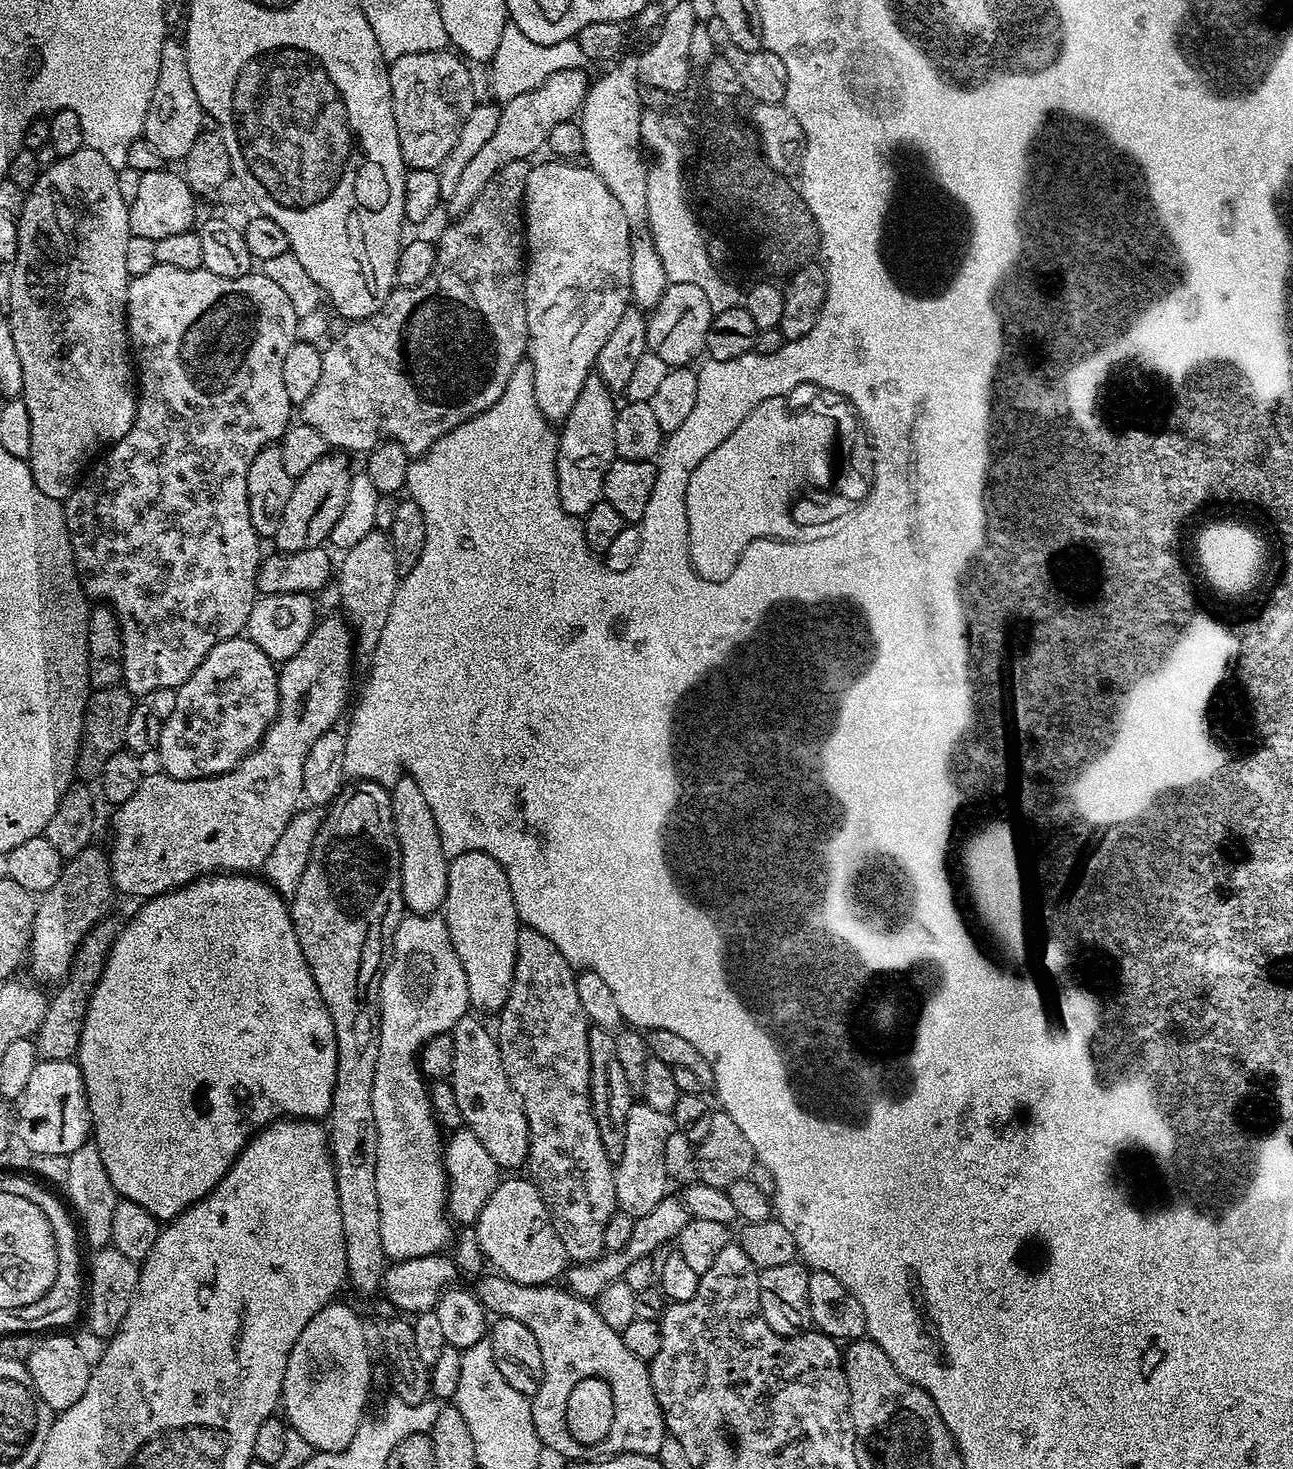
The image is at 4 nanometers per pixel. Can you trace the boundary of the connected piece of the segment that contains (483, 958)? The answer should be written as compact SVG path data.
M485 852L451 857L442 915L450 930L450 942L454 942L454 950L462 962L462 970L466 970L469 1005L473 1009L481 1008L476 1009L481 1013L499 1013L514 982L518 934L522 927L504 867Z

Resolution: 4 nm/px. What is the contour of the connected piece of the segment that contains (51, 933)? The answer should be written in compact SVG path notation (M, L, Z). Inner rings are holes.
M91 844L80 851L76 856L71 857L64 865L63 872L57 882L44 892L38 900L36 913L34 914L34 926L32 927L32 937L28 943L26 953L26 968L29 968L31 979L41 985L55 985L65 979L72 965L74 954L86 934L93 928L99 920L105 919L112 898L116 896L115 884L112 882L111 861L107 851L96 848Z

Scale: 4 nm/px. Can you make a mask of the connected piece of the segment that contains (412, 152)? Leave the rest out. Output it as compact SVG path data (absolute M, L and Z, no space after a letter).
M455 51L427 52L426 54L402 54L402 58L388 64L390 94L394 122L398 126L398 138L402 146L402 158L409 169L439 169L440 164L454 150L458 134L462 134L462 122L476 109L478 97L472 85L472 72L469 65Z

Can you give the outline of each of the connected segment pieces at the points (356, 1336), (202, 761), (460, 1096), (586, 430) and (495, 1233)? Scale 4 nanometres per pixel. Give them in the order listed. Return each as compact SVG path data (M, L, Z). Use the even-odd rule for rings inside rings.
M339 1302L318 1310L318 1314L306 1322L306 1330L302 1330L298 1342L294 1342L294 1350L290 1350L286 1374L282 1378L280 1404L289 1429L297 1431L316 1452L340 1452L350 1446L360 1421L366 1416L364 1403L368 1400L368 1391L374 1387L373 1367L374 1361L368 1357L368 1336L364 1333L359 1314Z
M243 635L230 638L226 642L218 642L206 658L175 689L176 701L172 704L172 713L163 717L164 725L160 735L159 767L165 776L182 778L183 780L200 780L203 776L217 776L228 772L244 757L257 748L266 730L276 720L276 712L280 708L280 677L277 665L258 645Z
M469 1014L462 1017L450 1033L454 1042L454 1066L450 1077L452 1096L456 1099L456 1108L460 1111L461 1118L464 1119L463 1123L478 1138L478 1142L486 1146L490 1158L494 1158L497 1166L502 1170L523 1169L528 1159L528 1147L530 1146L530 1130L526 1122L524 1107L520 1101L520 1095L514 1090L514 1086L510 1086L510 1078L504 1069L497 1037L493 1033L491 1036L487 1026L479 1020L481 1017L475 1015Z
M589 374L570 414L558 432L556 473L562 510L568 516L583 518L591 508L604 499L606 470L618 458L615 448L617 397L598 374ZM564 428L564 429L563 429Z
M501 1179L500 1183L496 1185L494 1194L490 1194L486 1206L482 1206L474 1225L474 1231L485 1261L489 1265L493 1264L496 1267L493 1269L499 1275L519 1284L550 1284L557 1279L556 1275L560 1276L569 1267L570 1261L558 1234L554 1230L552 1217L548 1215L548 1205L545 1204L542 1194L531 1179L523 1179Z

